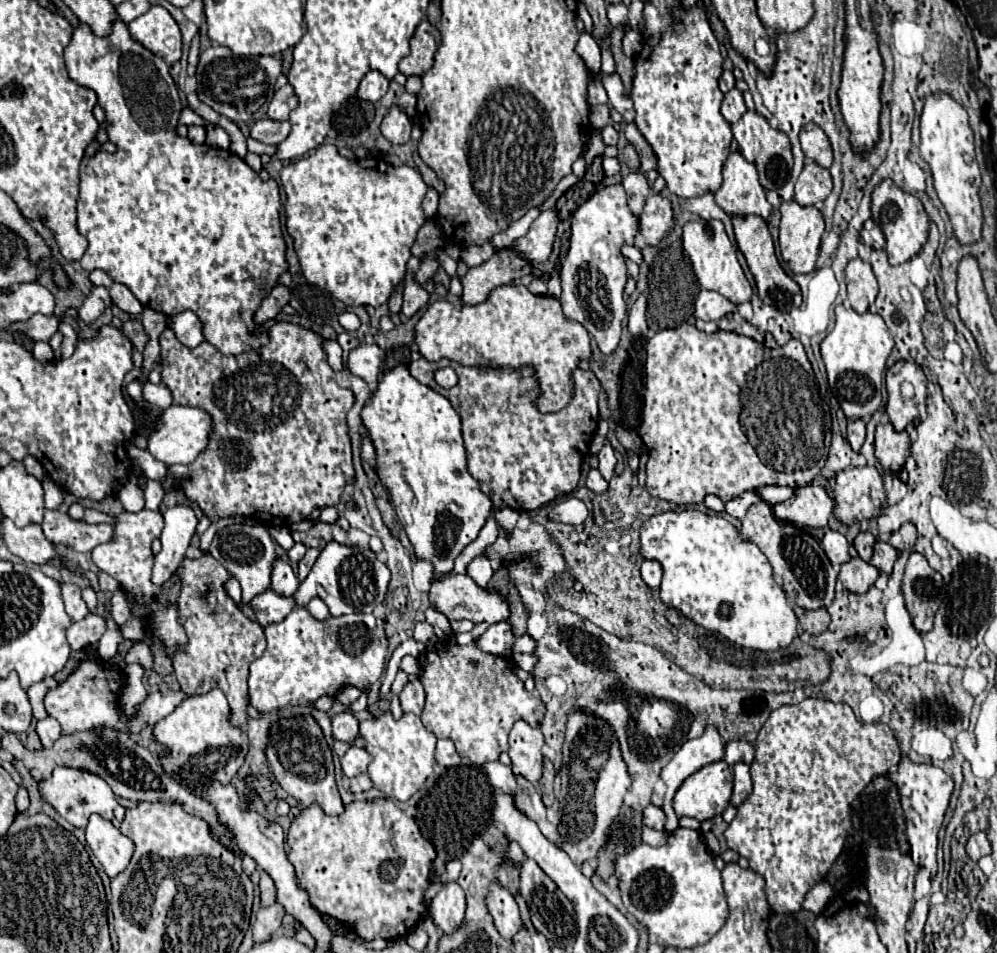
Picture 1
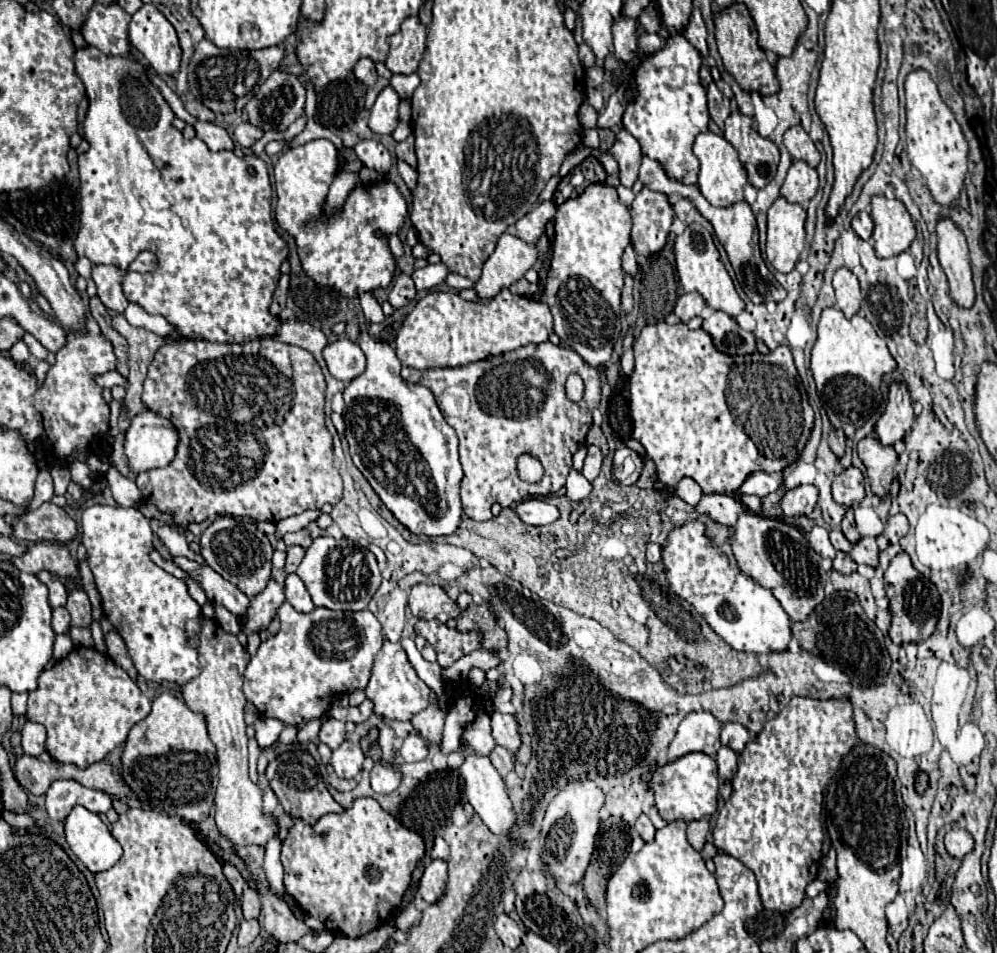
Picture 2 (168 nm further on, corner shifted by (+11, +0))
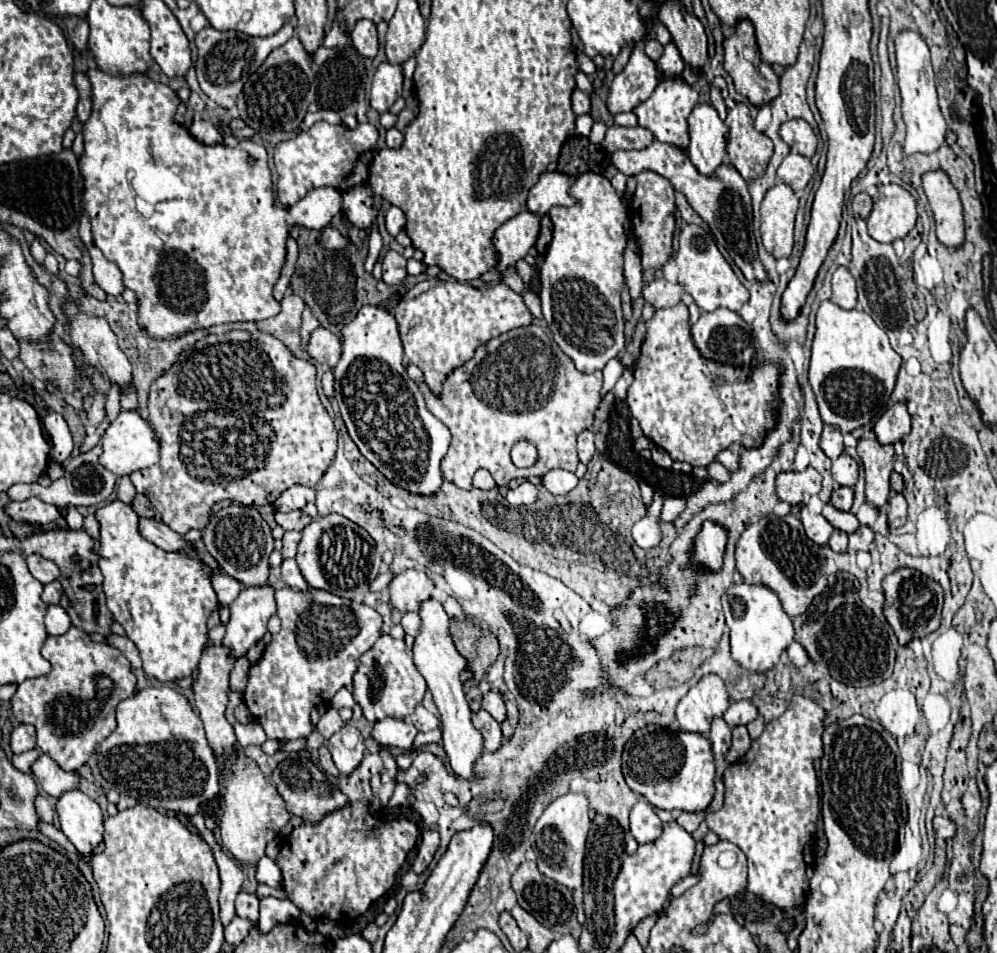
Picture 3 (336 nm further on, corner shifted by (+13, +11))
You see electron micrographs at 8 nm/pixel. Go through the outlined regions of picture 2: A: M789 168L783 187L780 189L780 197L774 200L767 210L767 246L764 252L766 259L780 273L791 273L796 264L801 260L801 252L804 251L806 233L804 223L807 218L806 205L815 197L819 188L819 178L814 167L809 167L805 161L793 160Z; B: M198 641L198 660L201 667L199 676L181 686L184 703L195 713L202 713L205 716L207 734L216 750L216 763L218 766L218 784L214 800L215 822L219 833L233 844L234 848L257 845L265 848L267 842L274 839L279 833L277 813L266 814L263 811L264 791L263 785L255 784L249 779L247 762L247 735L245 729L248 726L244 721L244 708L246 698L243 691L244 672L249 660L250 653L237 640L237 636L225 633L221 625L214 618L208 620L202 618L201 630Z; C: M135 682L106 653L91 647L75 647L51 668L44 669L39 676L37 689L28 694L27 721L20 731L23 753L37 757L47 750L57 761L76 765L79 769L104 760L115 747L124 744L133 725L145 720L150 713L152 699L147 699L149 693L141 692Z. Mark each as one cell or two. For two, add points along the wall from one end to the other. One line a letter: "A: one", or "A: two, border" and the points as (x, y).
A: two, border (780, 196), (782, 195), (789, 201), (804, 206)
B: one
C: two, border (27, 721), (38, 722), (44, 728), (44, 747), (46, 749)

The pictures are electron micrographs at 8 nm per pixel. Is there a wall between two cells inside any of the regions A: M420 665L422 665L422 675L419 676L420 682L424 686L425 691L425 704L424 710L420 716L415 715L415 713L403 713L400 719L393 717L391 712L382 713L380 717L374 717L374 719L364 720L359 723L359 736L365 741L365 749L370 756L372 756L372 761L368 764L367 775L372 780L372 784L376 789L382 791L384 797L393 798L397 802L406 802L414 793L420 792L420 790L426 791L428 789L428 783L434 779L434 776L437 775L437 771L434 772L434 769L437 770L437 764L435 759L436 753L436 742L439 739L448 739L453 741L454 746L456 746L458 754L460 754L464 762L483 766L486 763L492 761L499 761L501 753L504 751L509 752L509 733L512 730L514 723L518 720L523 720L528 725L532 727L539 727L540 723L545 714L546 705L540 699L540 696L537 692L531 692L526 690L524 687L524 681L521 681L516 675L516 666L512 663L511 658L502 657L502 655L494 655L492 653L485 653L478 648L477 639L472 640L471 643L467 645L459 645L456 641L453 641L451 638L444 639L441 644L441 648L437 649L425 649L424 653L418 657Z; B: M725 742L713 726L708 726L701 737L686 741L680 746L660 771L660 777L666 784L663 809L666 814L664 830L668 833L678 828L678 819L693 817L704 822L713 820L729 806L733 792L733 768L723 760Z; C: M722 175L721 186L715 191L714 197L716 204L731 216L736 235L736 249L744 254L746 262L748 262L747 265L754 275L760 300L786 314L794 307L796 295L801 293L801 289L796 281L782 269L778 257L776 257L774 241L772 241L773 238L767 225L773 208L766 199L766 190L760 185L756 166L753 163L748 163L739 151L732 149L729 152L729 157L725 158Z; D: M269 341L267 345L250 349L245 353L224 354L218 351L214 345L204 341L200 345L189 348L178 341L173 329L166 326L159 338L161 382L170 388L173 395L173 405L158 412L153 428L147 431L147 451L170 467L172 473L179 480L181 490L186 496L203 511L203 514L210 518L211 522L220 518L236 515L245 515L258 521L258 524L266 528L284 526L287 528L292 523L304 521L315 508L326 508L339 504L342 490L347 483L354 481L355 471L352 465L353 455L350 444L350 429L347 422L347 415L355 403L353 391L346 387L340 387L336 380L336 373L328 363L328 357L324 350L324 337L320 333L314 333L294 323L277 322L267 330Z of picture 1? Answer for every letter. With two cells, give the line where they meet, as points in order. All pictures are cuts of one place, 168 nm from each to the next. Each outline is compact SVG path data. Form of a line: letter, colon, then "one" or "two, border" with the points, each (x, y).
A: two, border (420, 716), (423, 726), (437, 739)
B: two, border (722, 759), (719, 758), (705, 764), (681, 783), (672, 799), (673, 811), (679, 817)
C: two, border (731, 216), (757, 215), (766, 224)
D: two, border (173, 404), (199, 406), (211, 417), (212, 427), (207, 445), (190, 462), (169, 466)

